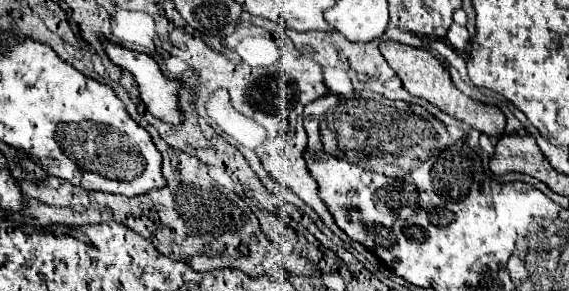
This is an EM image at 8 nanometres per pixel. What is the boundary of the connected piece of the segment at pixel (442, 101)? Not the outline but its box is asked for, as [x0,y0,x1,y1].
[379,41,505,137]

